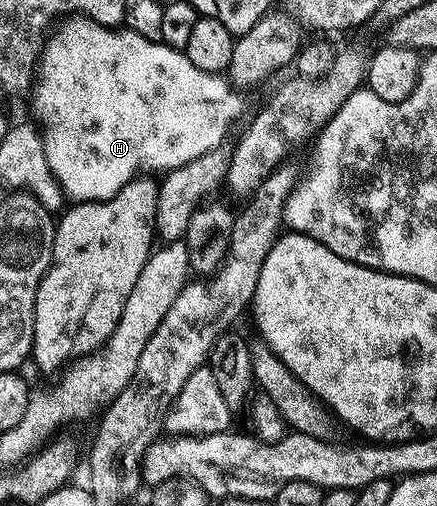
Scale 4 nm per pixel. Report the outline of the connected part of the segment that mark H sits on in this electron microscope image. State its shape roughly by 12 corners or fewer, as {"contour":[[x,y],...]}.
{"contour":[[66,24],[32,91],[67,198],[215,152],[223,74]]}

